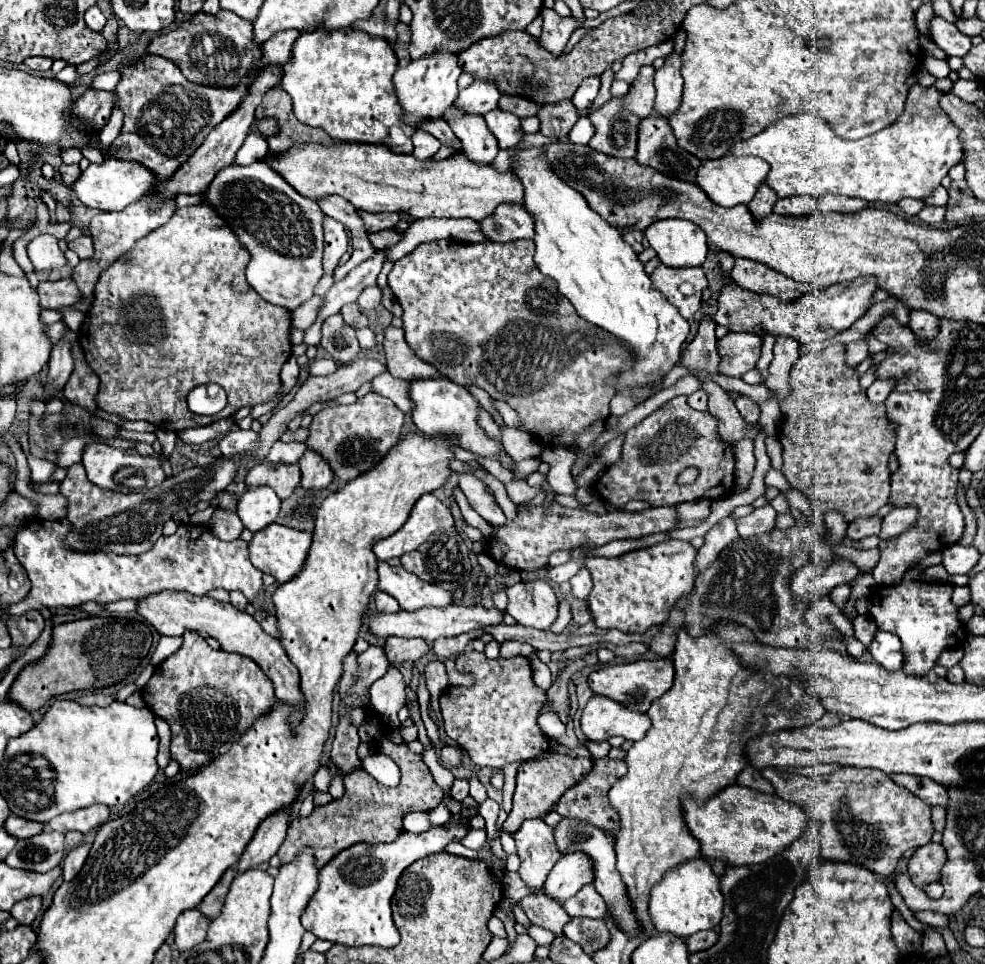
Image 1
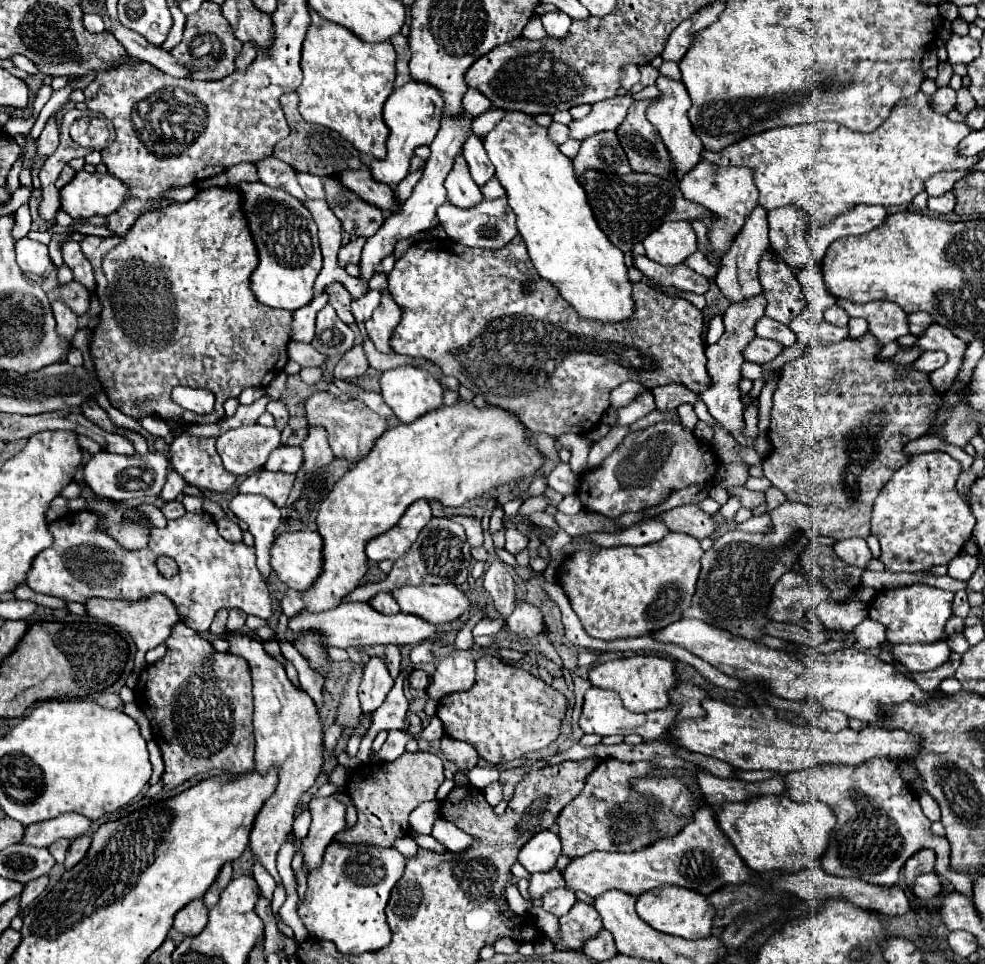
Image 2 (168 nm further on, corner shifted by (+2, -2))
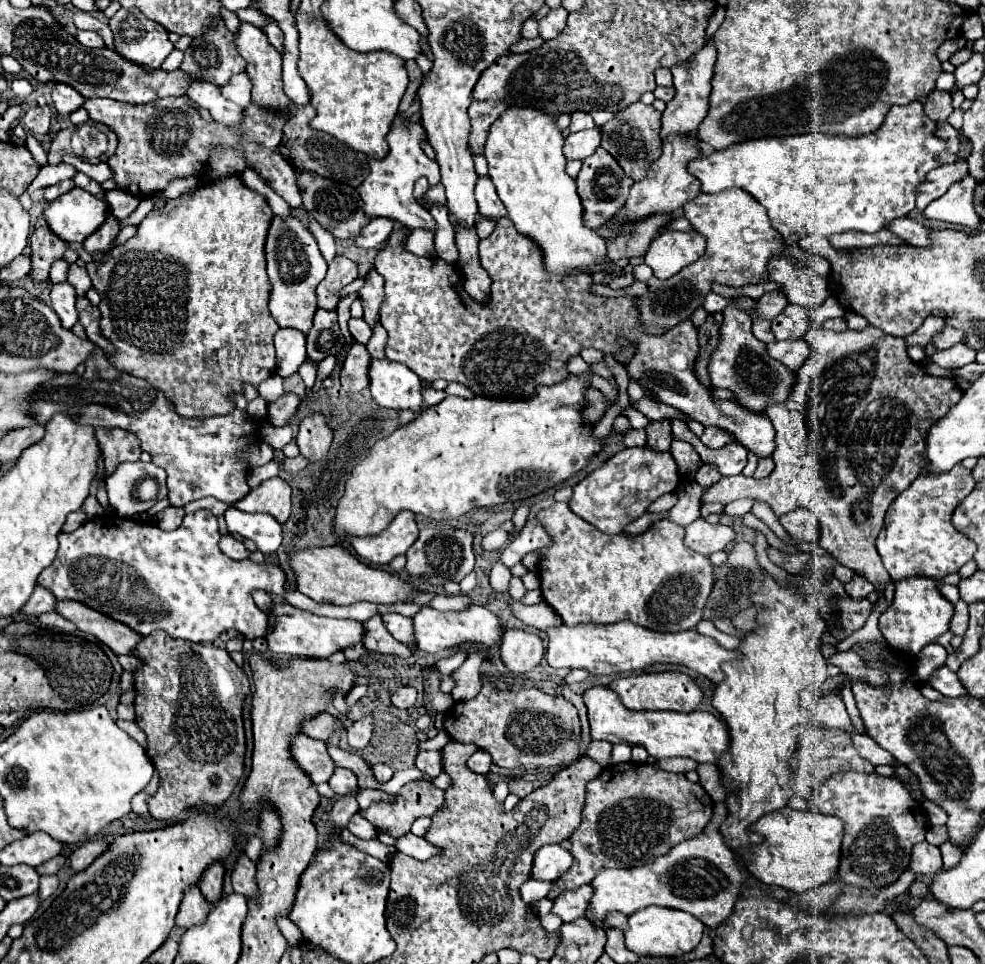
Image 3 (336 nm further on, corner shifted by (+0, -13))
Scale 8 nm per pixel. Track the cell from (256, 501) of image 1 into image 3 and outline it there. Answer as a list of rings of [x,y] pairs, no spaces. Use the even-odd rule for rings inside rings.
[[[235,507],[225,511],[225,525],[231,535],[255,541],[261,553],[273,553],[281,545],[281,525],[267,513],[245,513]]]

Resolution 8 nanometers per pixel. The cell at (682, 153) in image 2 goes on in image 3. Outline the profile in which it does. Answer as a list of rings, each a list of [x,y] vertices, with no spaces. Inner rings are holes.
[[[681,135],[681,137],[669,137],[663,143],[663,155],[653,163],[653,167],[649,167],[647,177],[643,181],[637,181],[631,187],[631,193],[625,201],[625,213],[623,217],[619,217],[615,221],[615,225],[601,225],[597,227],[597,233],[601,235],[601,239],[617,239],[619,229],[627,223],[639,223],[643,219],[647,219],[649,215],[669,215],[675,213],[677,209],[681,209],[689,199],[695,199],[701,193],[701,185],[697,183],[697,179],[687,171],[687,163],[701,157],[701,151],[697,147],[693,147],[695,143],[689,139],[691,135]]]

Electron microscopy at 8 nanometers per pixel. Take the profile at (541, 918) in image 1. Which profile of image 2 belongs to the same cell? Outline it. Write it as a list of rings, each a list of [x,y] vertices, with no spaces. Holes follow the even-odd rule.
[[[557,888],[557,890],[551,890],[551,892],[547,892],[547,894],[543,894],[543,898],[541,898],[541,908],[545,910],[545,912],[551,912],[551,914],[555,914],[557,918],[561,918],[561,916],[565,916],[569,910],[571,910],[571,906],[575,904],[575,894],[571,892],[571,890],[567,890],[567,888]]]

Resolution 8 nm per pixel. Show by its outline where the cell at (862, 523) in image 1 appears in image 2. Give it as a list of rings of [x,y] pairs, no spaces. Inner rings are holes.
[[[851,538],[851,540],[839,540],[835,546],[833,546],[835,554],[847,562],[847,564],[853,564],[853,566],[859,566],[859,568],[865,568],[865,564],[871,560],[871,550],[867,546],[867,542],[863,538]]]

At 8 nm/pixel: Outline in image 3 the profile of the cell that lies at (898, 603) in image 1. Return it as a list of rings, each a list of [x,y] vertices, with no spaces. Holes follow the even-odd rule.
[[[903,579],[895,581],[895,601],[881,613],[879,629],[889,647],[903,655],[917,655],[925,645],[949,629],[953,617],[953,605],[941,595],[939,583],[933,579]]]

